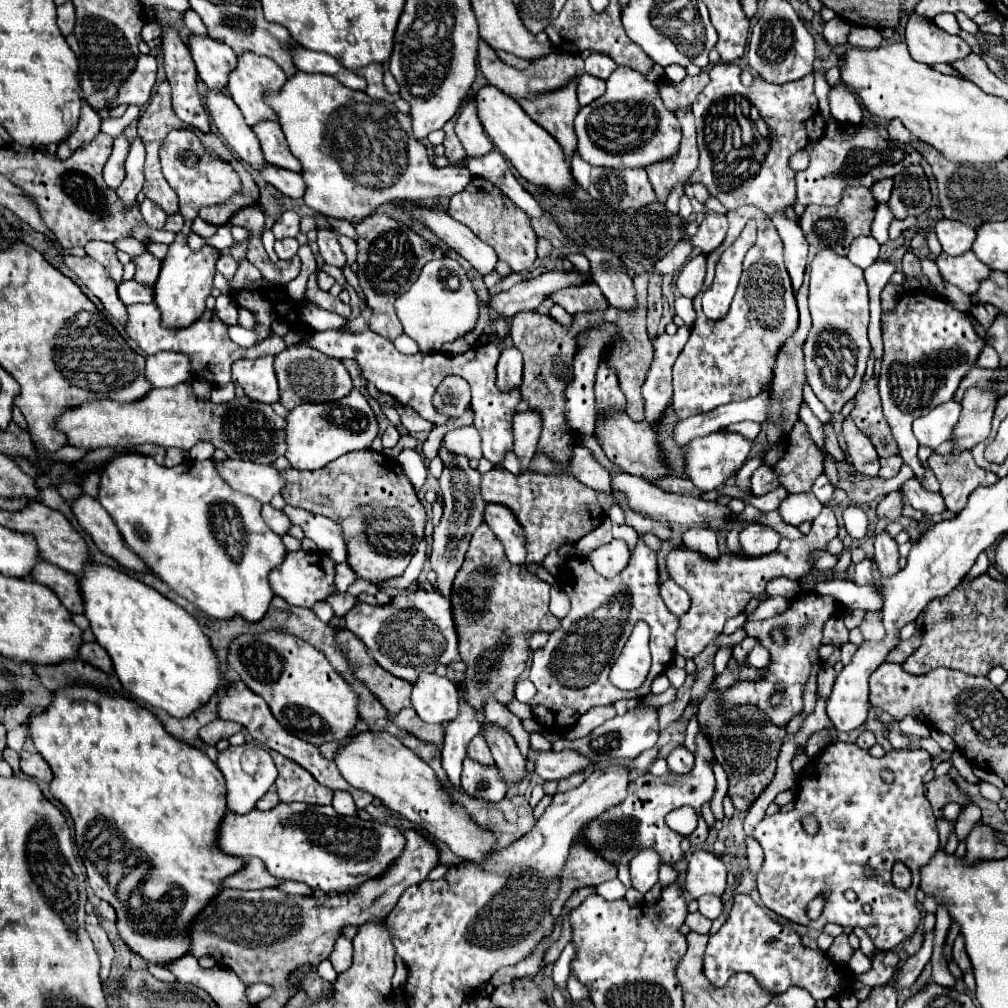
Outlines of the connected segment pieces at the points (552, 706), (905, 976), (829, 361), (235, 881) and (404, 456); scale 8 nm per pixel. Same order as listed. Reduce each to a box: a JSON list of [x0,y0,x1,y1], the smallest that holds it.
[[527,537,679,733],[895,929,935,987],[803,249,871,413],[225,857,283,889],[396,449,427,493]]

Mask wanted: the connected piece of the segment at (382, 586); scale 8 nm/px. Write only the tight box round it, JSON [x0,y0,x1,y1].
[377,540,426,591]

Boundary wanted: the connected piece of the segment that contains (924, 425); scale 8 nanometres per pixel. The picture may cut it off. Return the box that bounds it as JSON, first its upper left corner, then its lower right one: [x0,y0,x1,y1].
[915,401,961,449]

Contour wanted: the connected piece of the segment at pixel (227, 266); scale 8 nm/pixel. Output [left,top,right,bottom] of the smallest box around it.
[217,255,237,281]

